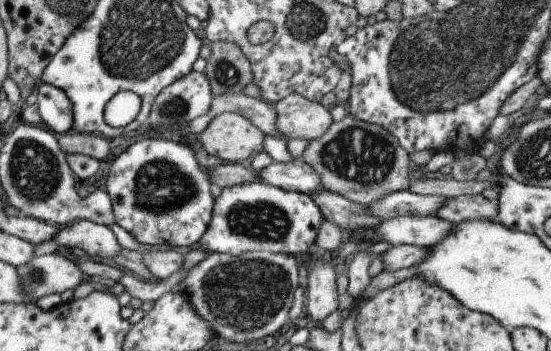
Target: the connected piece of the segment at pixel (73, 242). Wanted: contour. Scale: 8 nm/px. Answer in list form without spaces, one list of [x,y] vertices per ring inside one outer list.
[[[77,219],[61,228],[53,240],[37,244],[31,254],[40,256],[54,253],[59,247],[63,251],[78,248],[78,250],[86,252],[87,255],[108,258],[111,262],[111,257],[117,254],[120,246],[109,227],[87,219]]]

